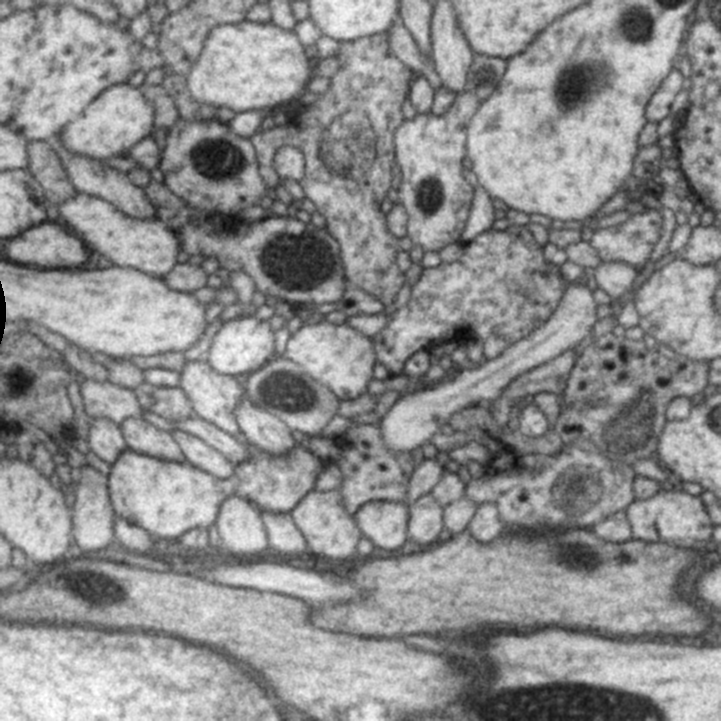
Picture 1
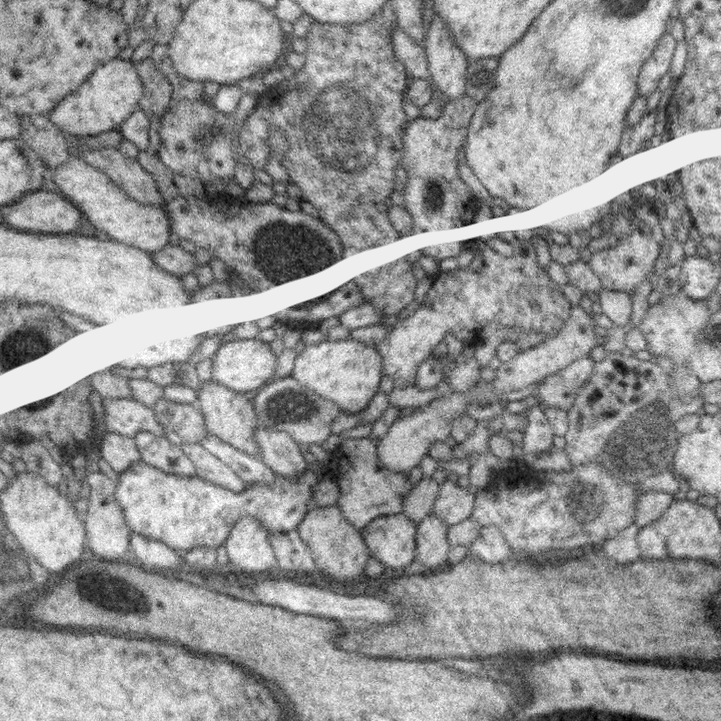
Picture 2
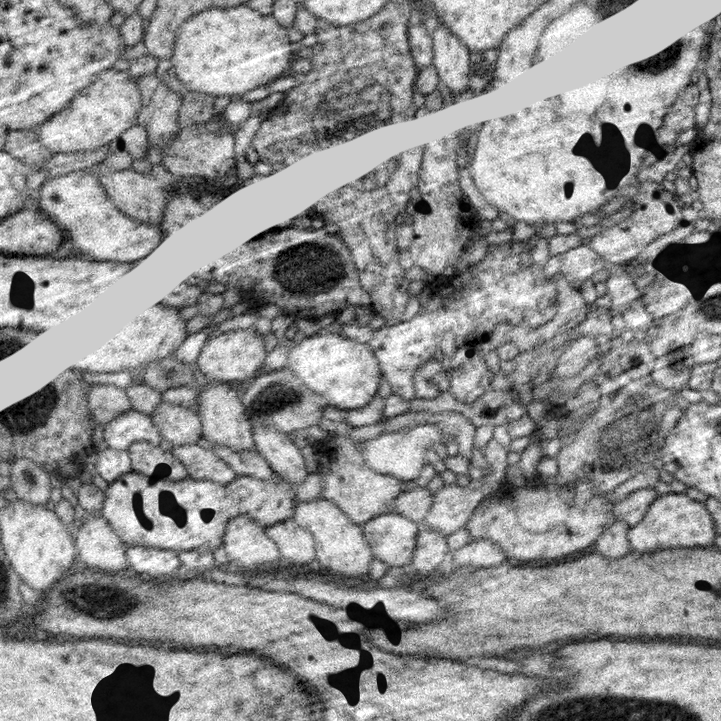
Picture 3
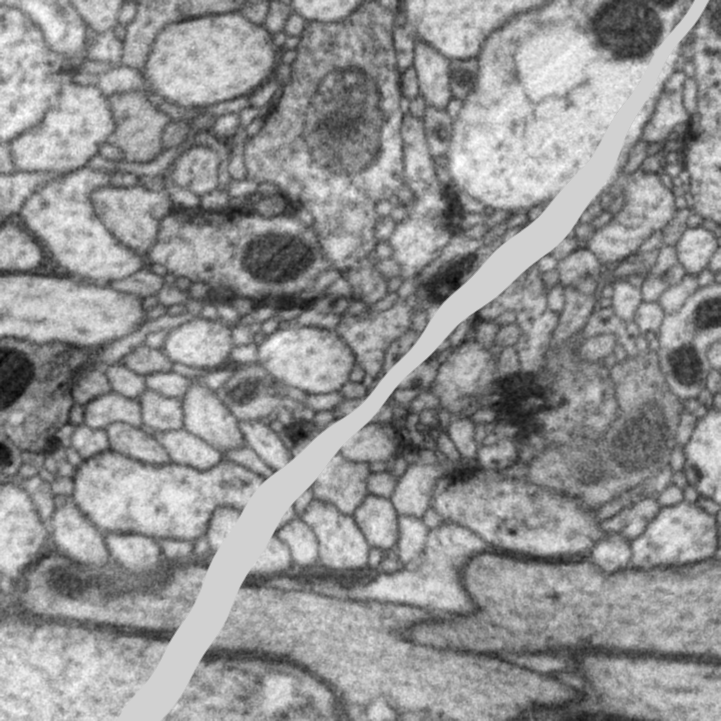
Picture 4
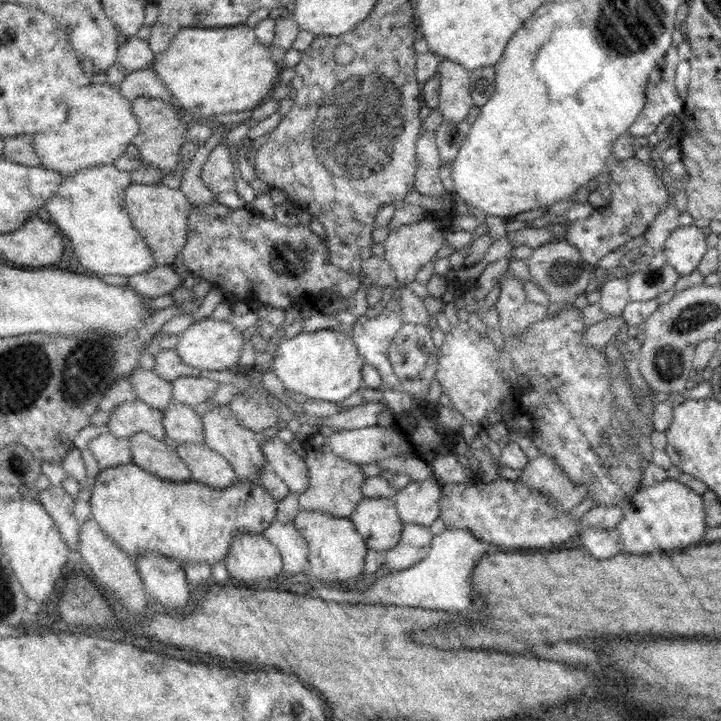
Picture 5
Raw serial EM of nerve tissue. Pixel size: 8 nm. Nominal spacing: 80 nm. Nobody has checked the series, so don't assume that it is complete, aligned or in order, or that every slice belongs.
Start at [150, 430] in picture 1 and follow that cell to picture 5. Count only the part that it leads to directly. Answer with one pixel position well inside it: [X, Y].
[150, 455]

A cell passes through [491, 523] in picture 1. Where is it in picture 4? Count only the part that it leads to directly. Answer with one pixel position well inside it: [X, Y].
[440, 586]

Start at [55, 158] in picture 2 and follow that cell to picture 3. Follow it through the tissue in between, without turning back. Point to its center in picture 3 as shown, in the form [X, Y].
[24, 143]

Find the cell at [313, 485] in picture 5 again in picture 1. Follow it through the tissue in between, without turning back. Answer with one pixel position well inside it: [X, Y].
[369, 472]

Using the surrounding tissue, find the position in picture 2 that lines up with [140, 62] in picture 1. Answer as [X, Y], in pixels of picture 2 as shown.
[133, 36]

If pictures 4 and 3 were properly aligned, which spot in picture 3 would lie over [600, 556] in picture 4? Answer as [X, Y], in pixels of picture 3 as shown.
[601, 550]

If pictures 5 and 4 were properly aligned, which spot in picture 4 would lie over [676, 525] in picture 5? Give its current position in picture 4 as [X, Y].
[686, 545]

